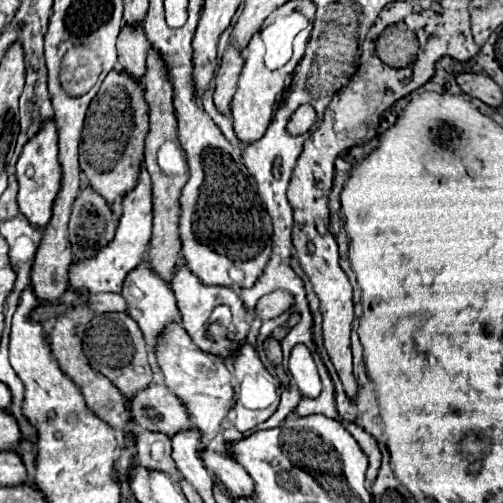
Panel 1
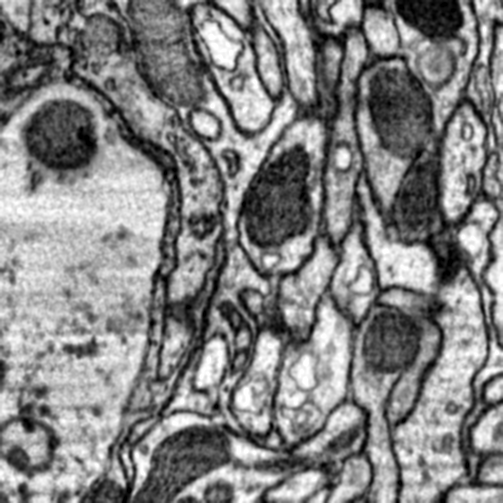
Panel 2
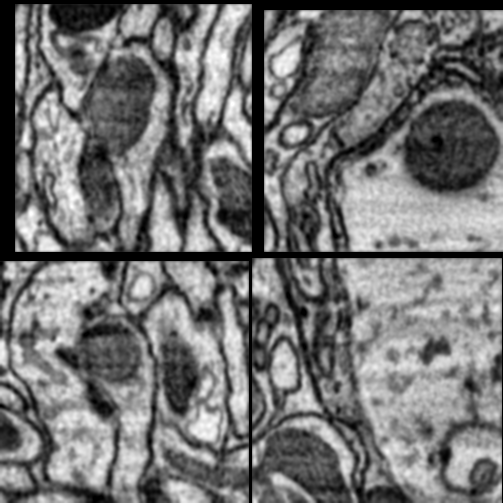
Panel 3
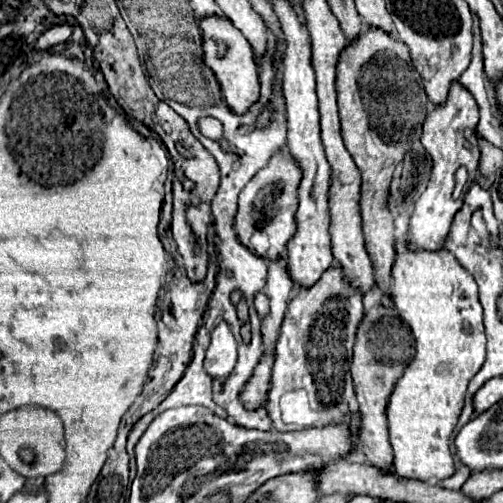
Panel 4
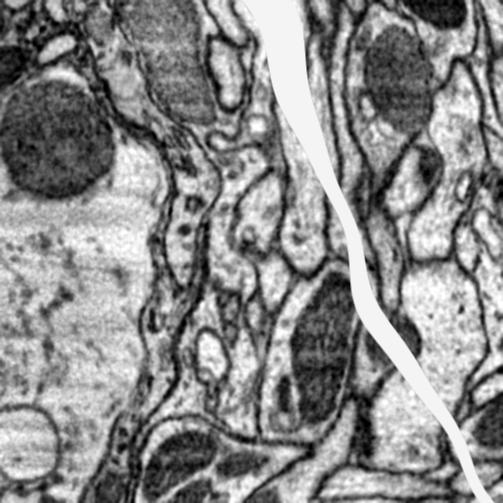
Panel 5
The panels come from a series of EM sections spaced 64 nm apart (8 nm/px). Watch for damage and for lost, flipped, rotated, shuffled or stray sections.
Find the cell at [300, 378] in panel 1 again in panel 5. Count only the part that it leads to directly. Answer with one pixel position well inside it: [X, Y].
[213, 365]

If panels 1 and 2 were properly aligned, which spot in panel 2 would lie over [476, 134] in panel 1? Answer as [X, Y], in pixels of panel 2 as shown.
[34, 133]

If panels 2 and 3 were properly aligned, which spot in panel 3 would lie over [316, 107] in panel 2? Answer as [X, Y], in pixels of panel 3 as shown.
[197, 110]

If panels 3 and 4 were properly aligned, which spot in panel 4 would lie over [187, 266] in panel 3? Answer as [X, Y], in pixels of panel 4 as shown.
[311, 264]

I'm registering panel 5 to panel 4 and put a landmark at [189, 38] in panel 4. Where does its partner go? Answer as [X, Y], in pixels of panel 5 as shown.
[185, 52]

